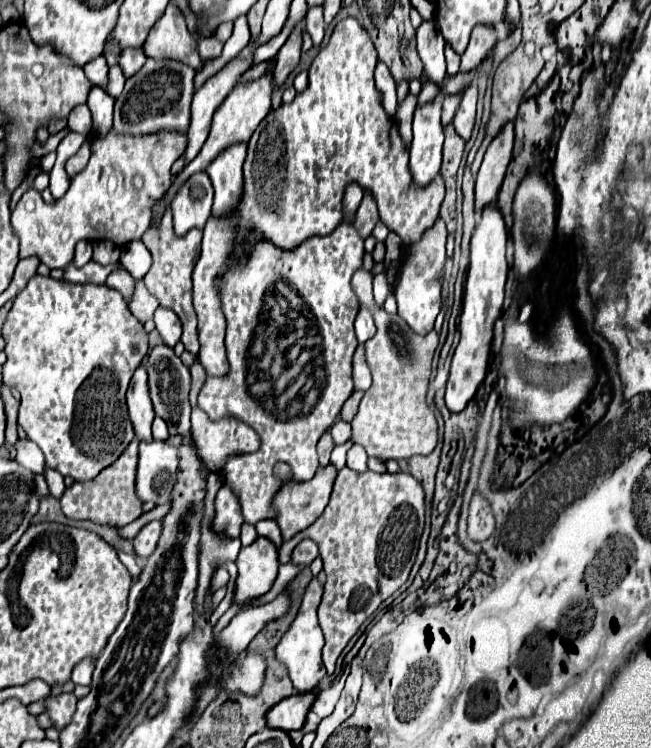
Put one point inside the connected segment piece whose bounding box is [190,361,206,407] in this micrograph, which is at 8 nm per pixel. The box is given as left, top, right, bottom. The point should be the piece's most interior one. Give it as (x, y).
(198, 376)

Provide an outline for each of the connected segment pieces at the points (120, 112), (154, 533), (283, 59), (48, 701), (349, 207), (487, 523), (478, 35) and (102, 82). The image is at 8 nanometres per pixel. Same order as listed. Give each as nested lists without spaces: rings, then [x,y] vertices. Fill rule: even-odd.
[[[148,59],[144,67],[128,77],[122,95],[114,105],[112,131],[118,135],[148,135],[160,131],[186,131],[190,117],[190,101],[194,95],[194,69],[176,59]]]
[[[150,521],[146,527],[142,527],[142,531],[134,537],[134,549],[140,557],[150,557],[152,551],[158,545],[158,539],[162,535],[162,521]]]
[[[304,21],[296,25],[296,29],[292,31],[292,35],[288,37],[288,41],[284,43],[284,47],[278,51],[278,57],[276,57],[276,65],[274,65],[274,71],[272,71],[272,85],[274,85],[274,91],[286,81],[286,77],[290,75],[290,71],[298,65],[300,61],[300,45],[302,45],[302,39],[300,39],[300,33],[304,31]]]
[[[74,693],[48,695],[44,699],[44,709],[46,709],[46,715],[52,721],[52,727],[56,727],[58,731],[64,729],[76,713],[76,703],[78,703],[78,699],[76,699]]]
[[[356,183],[356,185],[348,185],[346,187],[346,193],[344,193],[344,211],[348,213],[348,215],[354,215],[354,211],[358,209],[358,205],[360,205],[360,201],[362,201],[362,189],[360,189],[360,185]]]
[[[474,495],[470,501],[468,513],[468,537],[472,541],[484,541],[494,531],[494,515],[490,503],[480,495]]]
[[[476,25],[476,29],[472,31],[470,43],[466,47],[466,51],[462,53],[462,71],[470,71],[474,67],[478,67],[478,63],[494,49],[498,41],[498,31],[494,25]]]
[[[96,57],[96,59],[88,61],[88,63],[84,65],[83,70],[86,77],[92,81],[92,85],[106,87],[106,79],[108,79],[108,65],[106,65],[104,57]]]

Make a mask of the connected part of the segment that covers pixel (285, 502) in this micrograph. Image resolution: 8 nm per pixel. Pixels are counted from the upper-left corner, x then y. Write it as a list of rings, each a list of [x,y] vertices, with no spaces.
[[[330,463],[326,467],[320,467],[316,471],[316,475],[310,481],[288,481],[280,487],[280,491],[274,495],[272,499],[272,507],[276,511],[276,523],[282,531],[282,541],[292,539],[292,535],[296,535],[298,531],[304,531],[308,525],[312,525],[324,511],[324,507],[328,505],[328,497],[332,493],[332,485],[336,481],[336,467]]]

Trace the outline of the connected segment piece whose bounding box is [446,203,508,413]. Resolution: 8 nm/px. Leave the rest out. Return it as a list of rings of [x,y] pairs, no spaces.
[[[496,203],[486,205],[480,213],[480,221],[472,233],[470,241],[470,269],[466,277],[466,291],[464,291],[464,305],[460,315],[460,343],[456,347],[450,379],[446,385],[446,407],[450,411],[460,411],[468,401],[474,397],[478,385],[486,377],[486,365],[488,365],[488,353],[492,343],[492,327],[496,317],[500,315],[502,303],[504,303],[504,287],[508,277],[508,263],[506,263],[506,223],[496,207]]]

